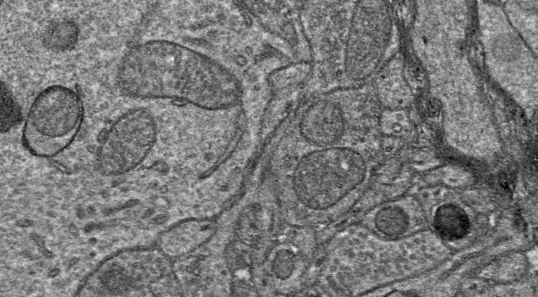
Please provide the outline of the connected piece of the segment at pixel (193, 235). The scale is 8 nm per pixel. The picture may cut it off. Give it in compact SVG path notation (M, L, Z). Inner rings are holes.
M214 219L185 220L163 232L156 247L171 260L182 257L211 238L216 229Z

